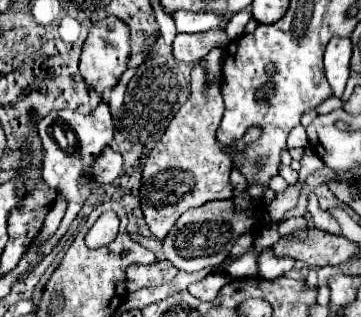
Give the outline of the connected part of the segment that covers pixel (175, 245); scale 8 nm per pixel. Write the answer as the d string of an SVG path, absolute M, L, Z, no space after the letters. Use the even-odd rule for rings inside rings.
M230 199L208 201L202 207L190 209L184 215L180 215L176 225L164 239L164 255L180 271L188 271L188 273L200 271L204 267L216 267L226 259L232 245L236 243L236 237L248 231L248 225L262 225L262 219L264 219L264 213L260 211L244 211L236 215L234 203Z

